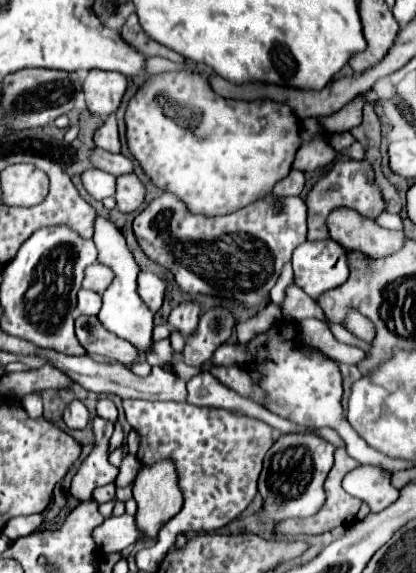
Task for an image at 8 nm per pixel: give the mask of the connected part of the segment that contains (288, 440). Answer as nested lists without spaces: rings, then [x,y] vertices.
[[[286,434],[274,442],[264,458],[258,492],[264,498],[262,520],[280,522],[286,518],[306,518],[324,504],[324,480],[334,464],[334,446],[314,434]]]

